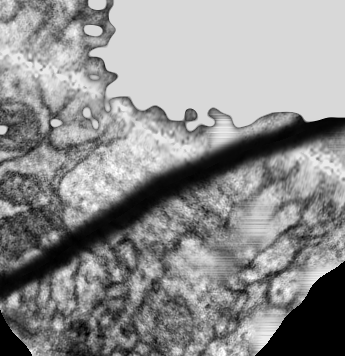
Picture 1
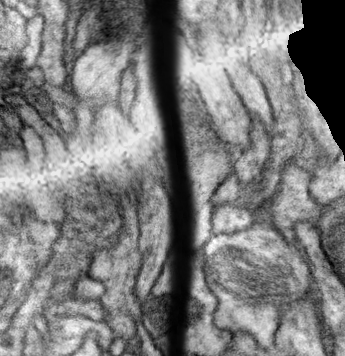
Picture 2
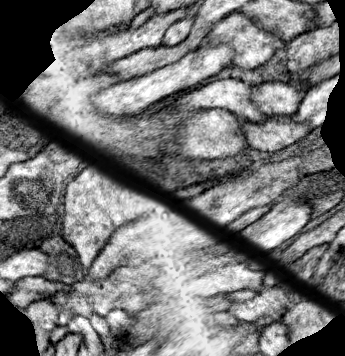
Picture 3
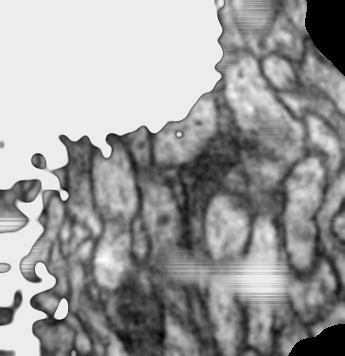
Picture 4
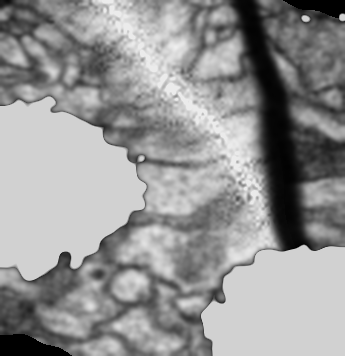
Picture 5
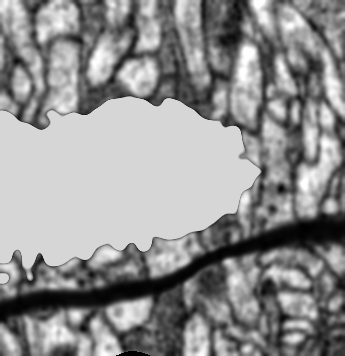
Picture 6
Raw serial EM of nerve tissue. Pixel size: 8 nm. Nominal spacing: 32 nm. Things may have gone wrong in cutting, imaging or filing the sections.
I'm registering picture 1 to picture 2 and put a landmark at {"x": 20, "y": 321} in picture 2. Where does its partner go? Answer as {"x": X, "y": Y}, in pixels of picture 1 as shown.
{"x": 131, "y": 307}

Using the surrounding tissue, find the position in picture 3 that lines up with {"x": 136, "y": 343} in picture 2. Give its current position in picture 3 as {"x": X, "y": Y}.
{"x": 59, "y": 297}

